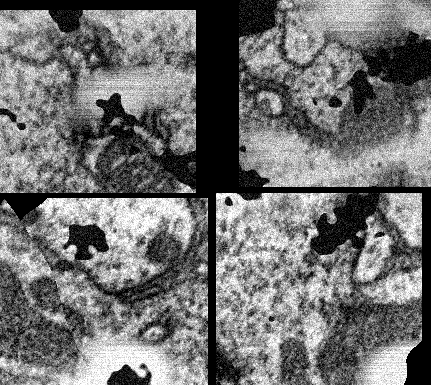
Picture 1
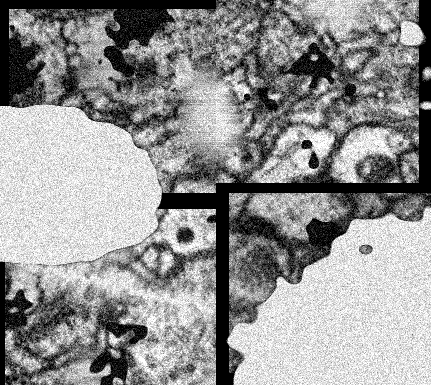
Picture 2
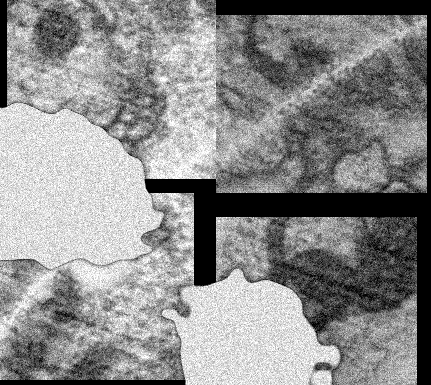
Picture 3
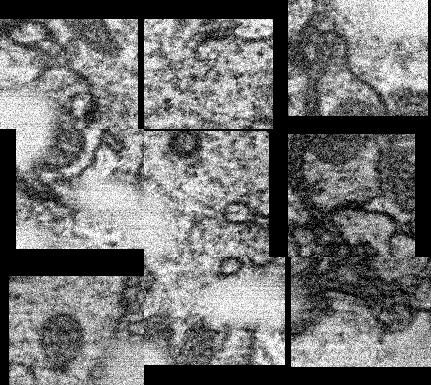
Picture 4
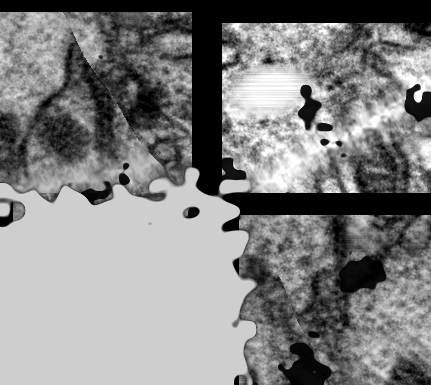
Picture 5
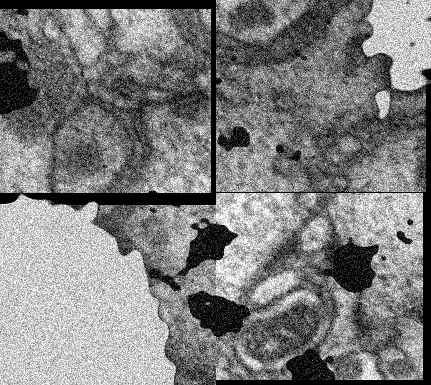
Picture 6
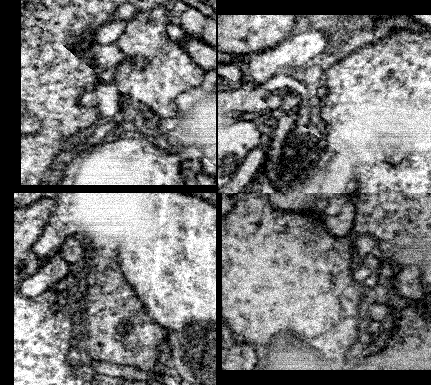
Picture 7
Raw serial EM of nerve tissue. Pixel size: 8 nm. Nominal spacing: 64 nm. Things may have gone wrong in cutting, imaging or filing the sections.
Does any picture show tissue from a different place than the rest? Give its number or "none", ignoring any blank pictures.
2

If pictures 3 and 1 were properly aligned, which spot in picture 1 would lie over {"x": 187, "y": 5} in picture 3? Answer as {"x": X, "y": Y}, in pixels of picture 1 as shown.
{"x": 49, "y": 324}

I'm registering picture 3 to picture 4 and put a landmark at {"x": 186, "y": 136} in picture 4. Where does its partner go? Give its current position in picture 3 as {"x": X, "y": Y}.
{"x": 159, "y": 239}

